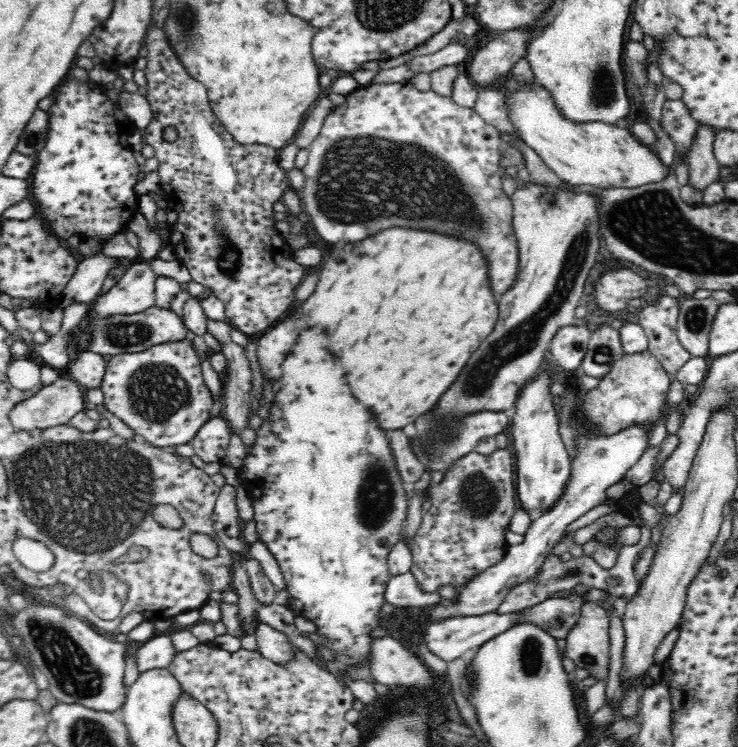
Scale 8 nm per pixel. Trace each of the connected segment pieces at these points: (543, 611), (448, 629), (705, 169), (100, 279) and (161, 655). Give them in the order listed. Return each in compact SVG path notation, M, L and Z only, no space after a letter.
M572 592L569 599L550 597L532 610L526 610L523 618L535 622L557 639L565 639L569 630L578 622L581 616L581 606L584 599Z
M484 614L480 616L463 616L458 618L449 618L442 622L431 623L425 627L420 640L424 640L424 646L429 652L450 663L454 659L461 657L467 650L477 650L485 642L498 636L506 628L512 626L522 618L519 614Z
M709 124L698 125L688 150L689 184L703 191L706 186L718 180L721 166L714 154L717 132Z
M98 252L86 256L77 264L74 276L63 290L63 299L60 307L65 309L74 302L93 303L99 297L105 278L109 272L121 265L122 257L110 257Z
M156 634L137 650L139 672L168 668L178 653L170 635Z

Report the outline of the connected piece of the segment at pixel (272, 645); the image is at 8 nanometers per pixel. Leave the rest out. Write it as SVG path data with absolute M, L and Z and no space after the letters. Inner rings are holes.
M258 623L254 633L258 643L257 650L264 658L279 665L287 665L293 659L296 647L283 632L270 625Z

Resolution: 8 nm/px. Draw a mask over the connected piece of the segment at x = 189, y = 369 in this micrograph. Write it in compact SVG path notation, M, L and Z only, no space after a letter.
M174 342L146 352L120 354L108 362L101 386L105 409L121 418L139 437L155 447L190 443L199 428L219 409L204 383L192 342Z

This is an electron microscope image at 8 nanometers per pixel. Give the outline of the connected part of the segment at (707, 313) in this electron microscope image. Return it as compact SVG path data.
M693 296L681 299L677 320L680 345L692 356L705 358L710 354L711 324L718 304L713 297L696 300Z

